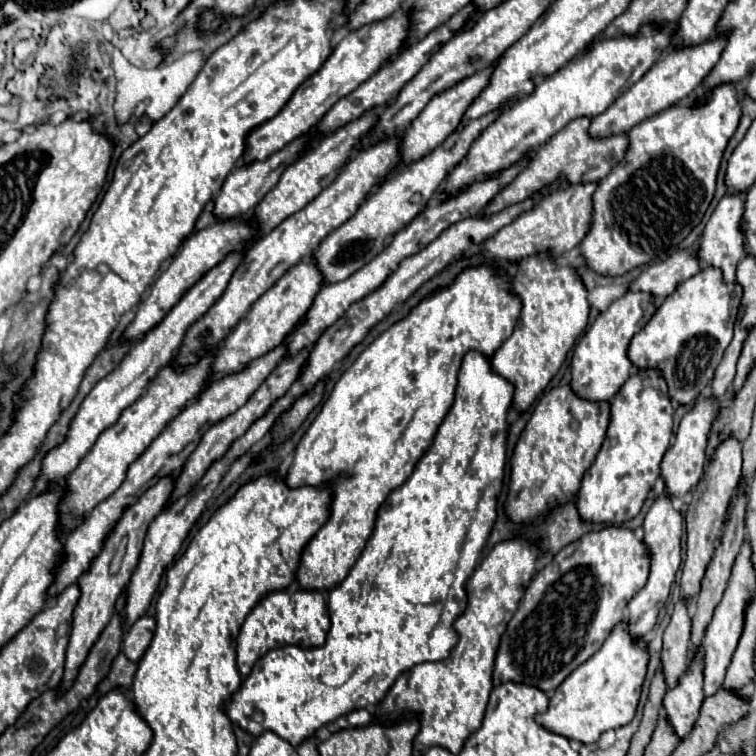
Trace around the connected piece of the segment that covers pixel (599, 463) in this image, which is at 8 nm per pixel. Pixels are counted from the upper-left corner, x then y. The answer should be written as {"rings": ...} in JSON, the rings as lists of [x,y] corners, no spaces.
{"rings":[[[646,370],[632,374],[612,400],[612,414],[606,440],[582,480],[576,498],[578,512],[584,520],[602,524],[622,524],[634,518],[648,492],[660,478],[660,464],[670,448],[674,408],[668,388],[662,384],[646,384]]]}

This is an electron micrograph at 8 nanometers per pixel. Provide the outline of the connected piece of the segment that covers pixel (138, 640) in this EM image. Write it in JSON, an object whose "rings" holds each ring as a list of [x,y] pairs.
{"rings":[[[140,616],[132,626],[128,626],[124,634],[124,654],[132,662],[138,662],[142,658],[152,640],[154,630],[156,630],[156,620],[150,616]]]}

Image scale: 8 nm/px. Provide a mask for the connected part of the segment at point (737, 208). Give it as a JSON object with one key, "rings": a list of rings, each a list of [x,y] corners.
{"rings":[[[728,192],[716,206],[716,210],[712,212],[702,240],[700,240],[700,248],[698,248],[698,258],[702,262],[708,262],[710,266],[716,266],[724,272],[726,282],[734,282],[736,280],[736,266],[738,262],[746,256],[746,248],[744,248],[744,230],[742,230],[742,216],[744,216],[744,194],[742,192]]]}

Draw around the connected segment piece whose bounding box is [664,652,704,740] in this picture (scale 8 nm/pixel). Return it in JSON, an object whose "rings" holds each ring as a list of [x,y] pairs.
{"rings":[[[702,652],[692,656],[686,674],[678,680],[678,686],[668,690],[664,696],[666,720],[672,728],[672,732],[680,740],[684,740],[690,734],[690,730],[694,728],[694,722],[696,722],[698,712],[700,712],[702,702],[704,702],[700,656],[702,656]]]}

